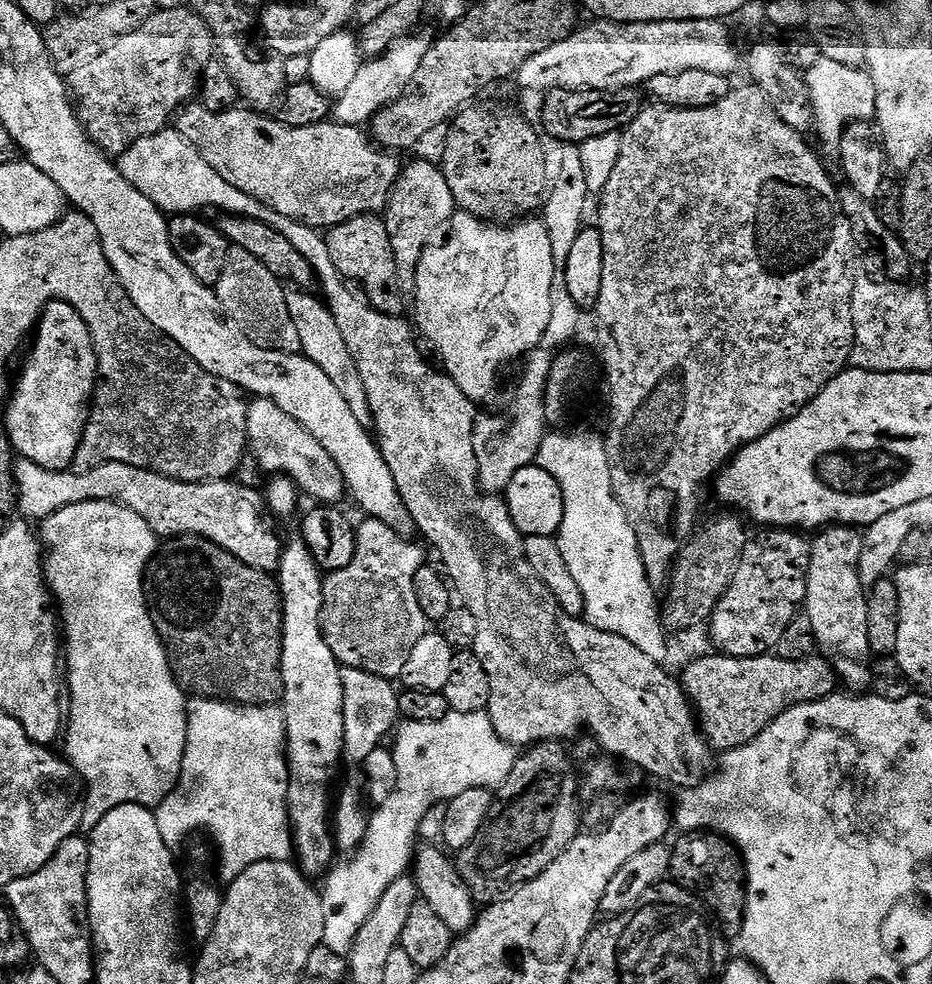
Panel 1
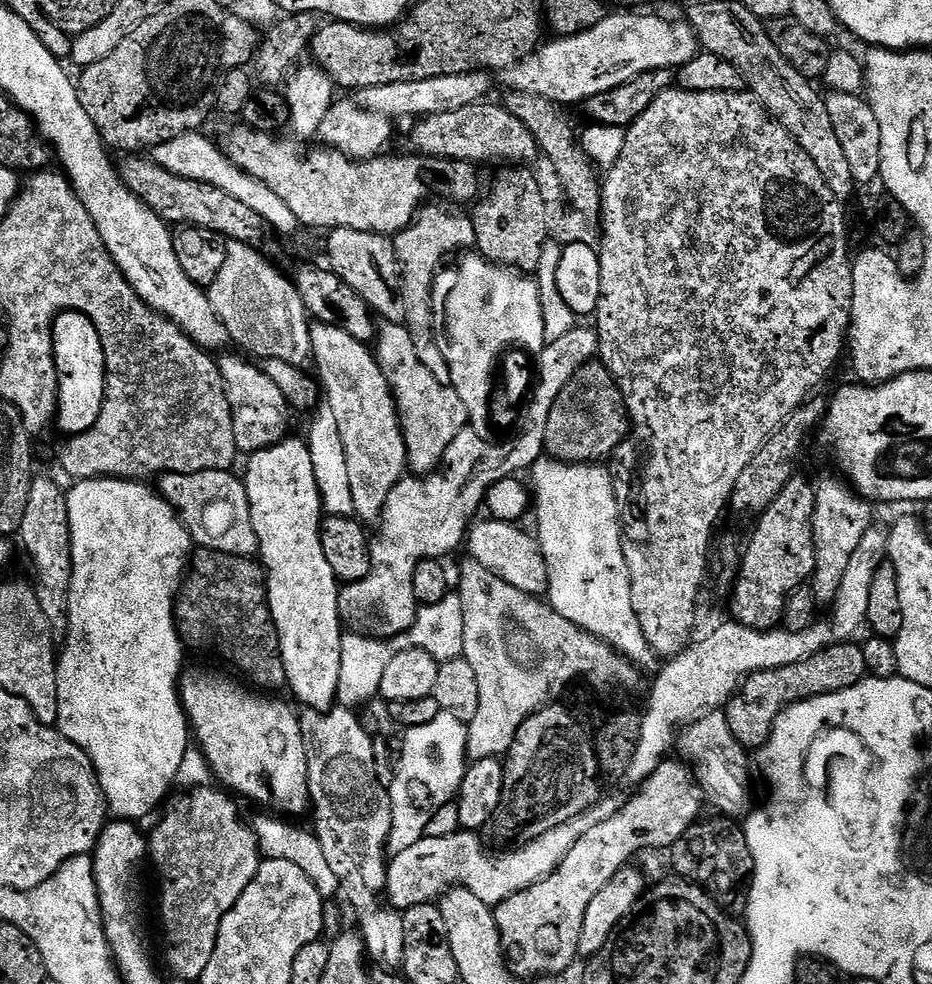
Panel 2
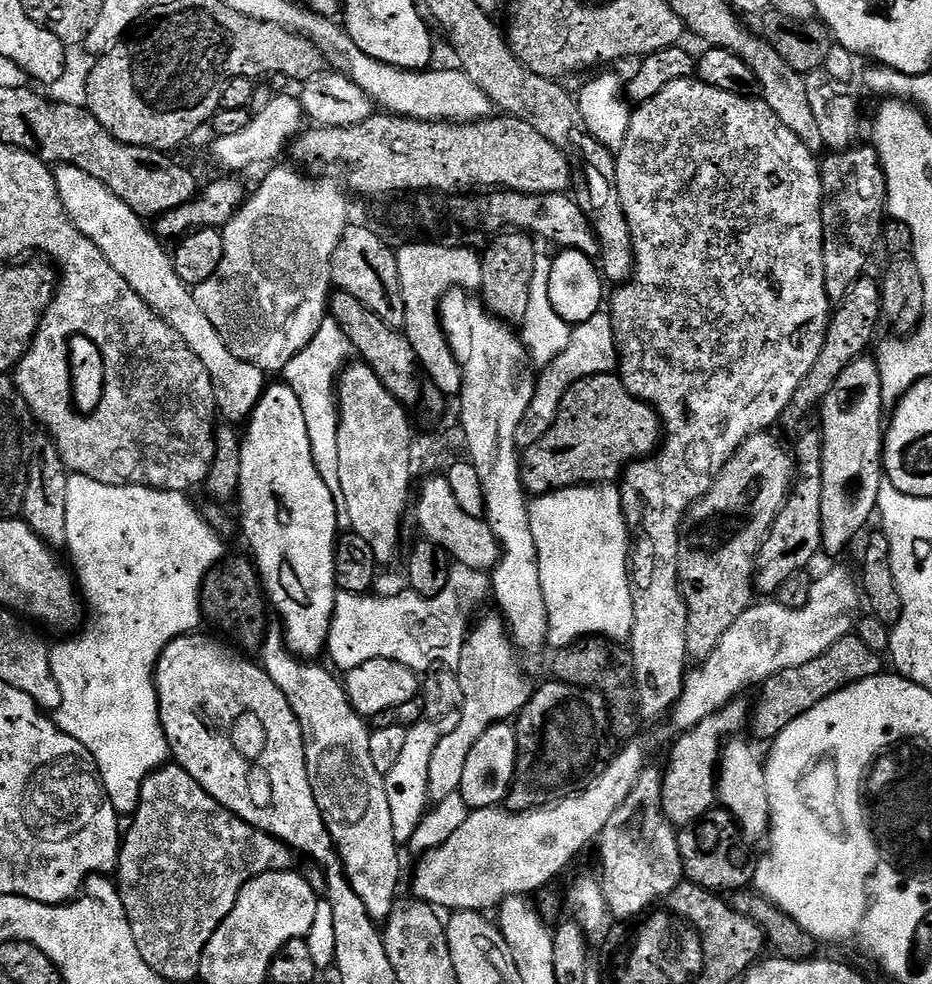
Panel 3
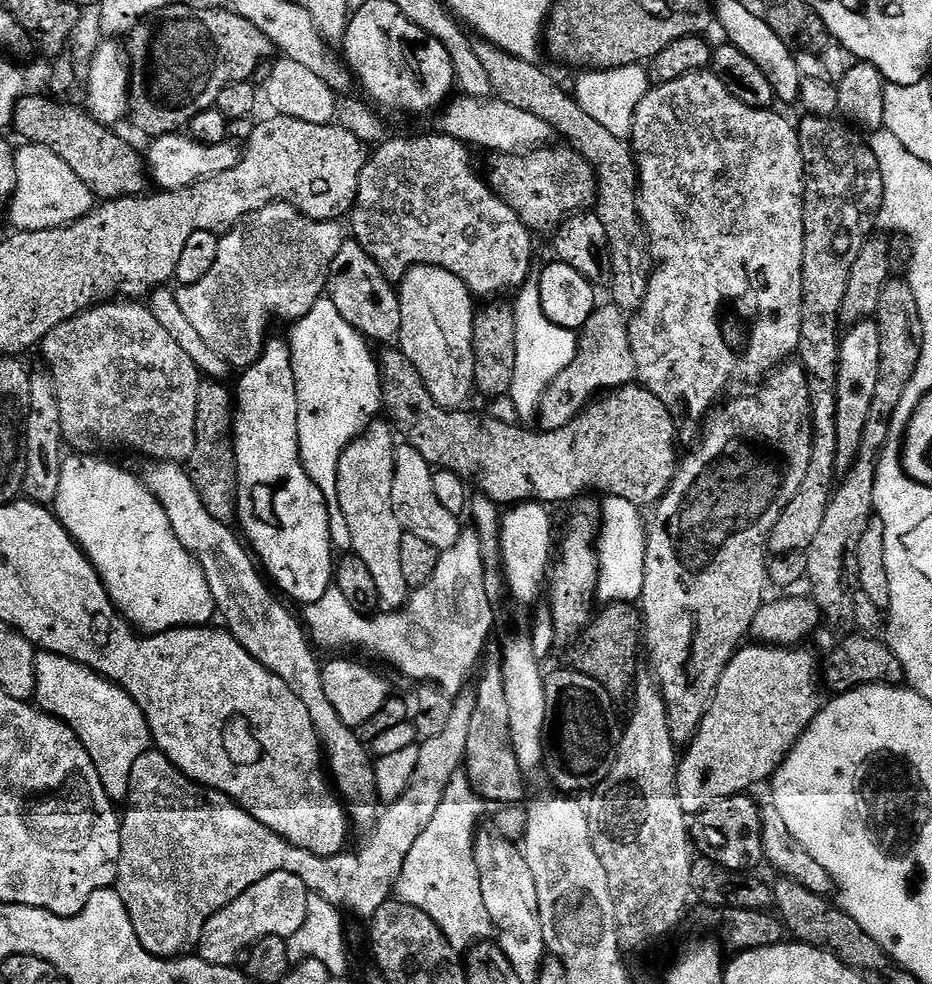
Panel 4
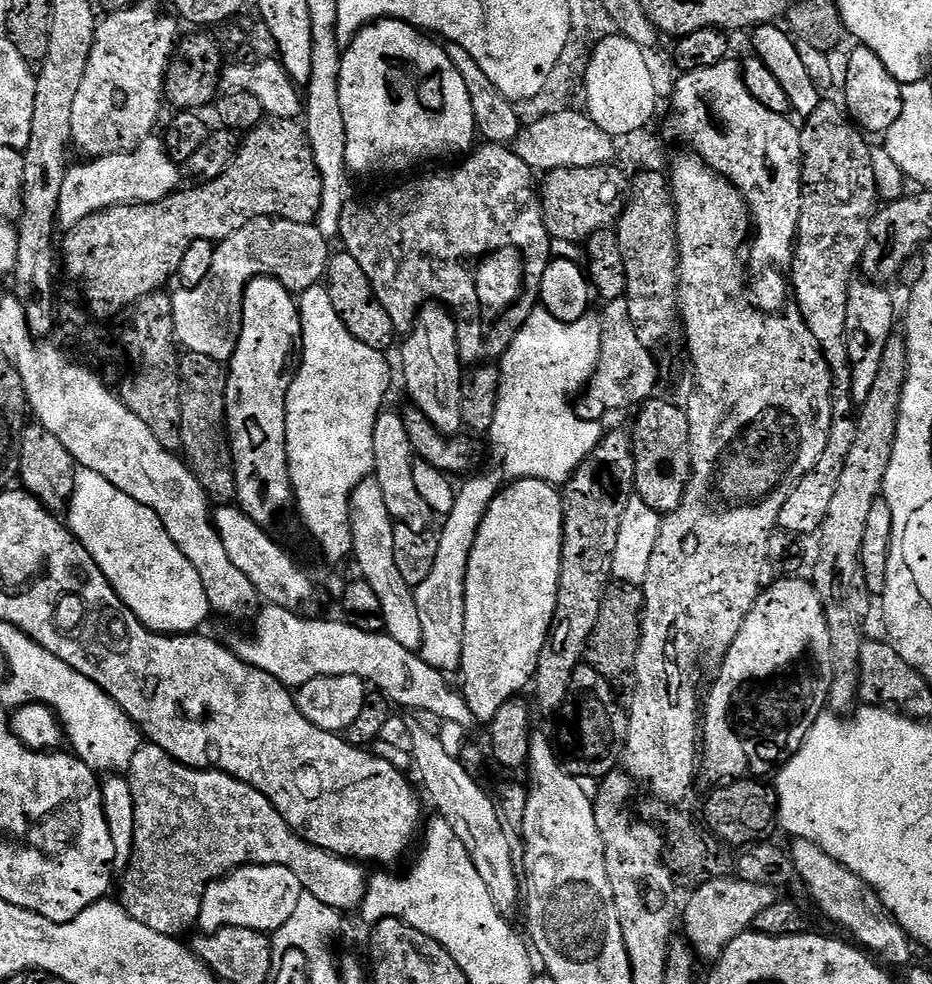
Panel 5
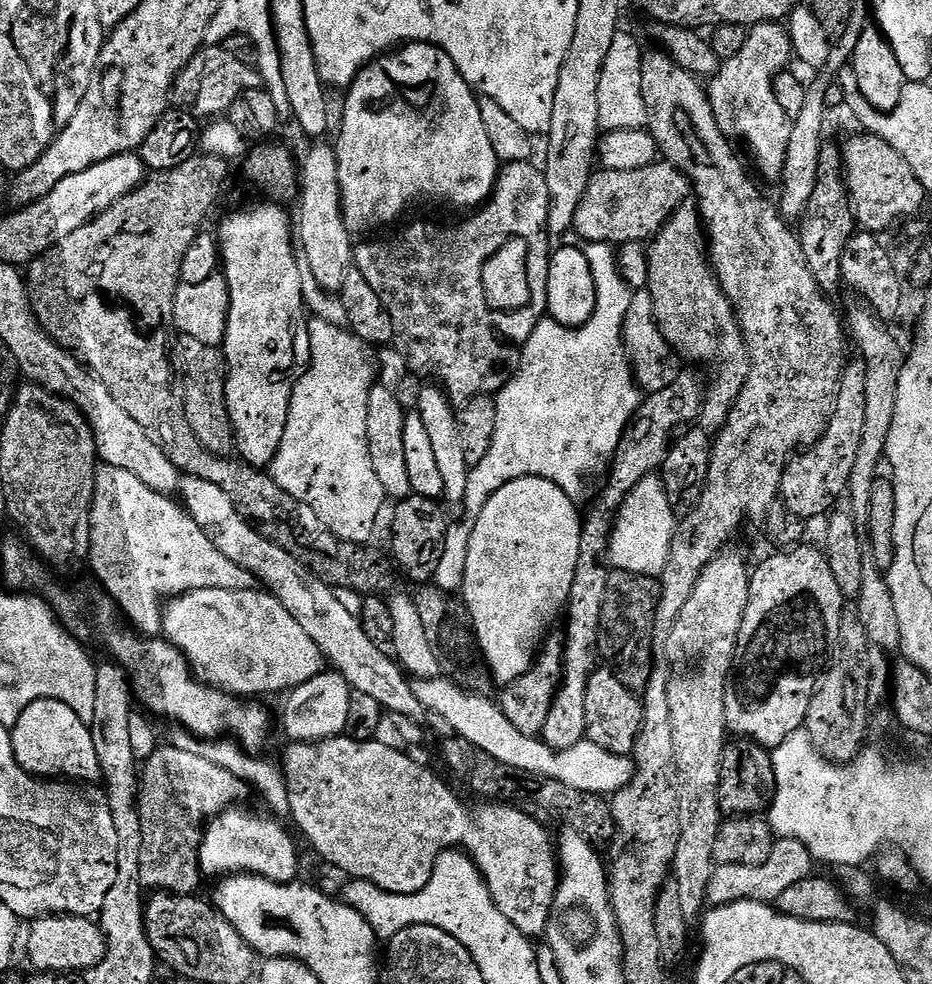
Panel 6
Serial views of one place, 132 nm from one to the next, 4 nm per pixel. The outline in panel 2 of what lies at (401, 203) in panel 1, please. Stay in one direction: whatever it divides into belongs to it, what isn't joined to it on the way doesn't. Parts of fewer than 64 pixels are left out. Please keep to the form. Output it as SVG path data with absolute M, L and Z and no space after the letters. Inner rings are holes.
M436 202L429 203L416 213L410 226L397 232L394 237L396 262L402 277L400 297L406 302L404 327L407 328L410 338L414 338L414 350L418 350L422 366L426 366L426 370L430 370L430 374L434 374L434 378L438 378L438 382L443 384L451 384L452 379L441 341L436 341L436 332L432 329L432 283L436 280L440 263L451 252L459 253L461 250L472 250L476 247L472 217L465 213L463 216L460 212L463 211L453 210Z

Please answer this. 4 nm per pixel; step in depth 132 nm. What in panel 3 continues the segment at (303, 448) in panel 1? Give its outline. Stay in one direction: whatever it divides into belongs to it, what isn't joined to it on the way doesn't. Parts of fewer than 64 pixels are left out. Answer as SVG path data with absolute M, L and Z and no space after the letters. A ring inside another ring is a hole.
M73 164L57 165L54 171L59 197L62 198L67 216L82 234L86 234L102 250L114 270L172 329L182 335L183 341L198 355L212 379L217 413L223 419L225 416L229 425L243 425L264 396L265 372L242 358L236 358L229 350L221 334L218 334L206 313L196 303L193 289L178 276L173 255L169 249L167 252L165 243L155 231L145 225L147 223L143 217L135 214L126 202L103 186L98 178Z

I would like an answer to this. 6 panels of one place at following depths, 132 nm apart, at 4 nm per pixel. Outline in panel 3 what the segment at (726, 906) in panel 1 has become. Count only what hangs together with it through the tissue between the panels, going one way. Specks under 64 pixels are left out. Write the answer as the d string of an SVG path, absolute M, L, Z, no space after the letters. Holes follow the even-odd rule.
M713 810L703 820L681 827L678 832L678 850L685 877L709 892L731 894L747 889L753 883L756 875L753 849L729 812Z

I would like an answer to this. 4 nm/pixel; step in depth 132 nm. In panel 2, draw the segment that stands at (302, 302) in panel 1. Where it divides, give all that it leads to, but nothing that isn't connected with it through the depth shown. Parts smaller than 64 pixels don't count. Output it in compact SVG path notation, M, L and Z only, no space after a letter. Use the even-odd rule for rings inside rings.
M319 322L313 323L311 330L311 359L316 362L320 374L318 382L323 399L334 414L334 422L338 422L342 450L346 450L355 519L364 526L379 525L390 490L404 479L408 468L408 451L392 387L386 382L386 374L382 374L369 345L358 342L358 338L350 338L346 330Z

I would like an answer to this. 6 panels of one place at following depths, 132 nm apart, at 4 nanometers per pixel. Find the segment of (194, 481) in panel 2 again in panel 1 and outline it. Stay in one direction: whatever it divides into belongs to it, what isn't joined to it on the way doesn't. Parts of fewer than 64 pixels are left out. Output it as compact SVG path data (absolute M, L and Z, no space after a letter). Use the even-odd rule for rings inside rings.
M20 458L15 461L14 467L16 469L16 503L18 505L19 515L29 516L24 517L29 521L36 520L36 522L43 522L48 516L58 514L58 510L66 510L66 506L78 506L82 502L114 502L126 506L126 510L134 510L134 514L138 514L138 518L142 518L142 522L146 522L146 526L150 526L150 530L154 530L157 538L175 538L178 536L201 536L210 542L214 542L218 546L222 546L222 550L226 550L230 554L234 554L234 558L238 558L242 562L246 562L246 566L250 566L254 570L262 570L263 572L272 574L279 569L280 554L282 551L282 539L276 533L276 528L273 517L268 510L268 502L263 491L256 488L248 488L246 485L237 482L235 479L229 478L226 480L204 480L201 484L194 482L182 482L174 478L166 478L157 472L151 472L145 468L138 466L130 466L126 462L102 462L102 466L94 466L94 470L90 470L86 474L78 474L71 470L66 472L59 472L58 470L46 470L46 466L38 466L38 462L30 462L29 460Z

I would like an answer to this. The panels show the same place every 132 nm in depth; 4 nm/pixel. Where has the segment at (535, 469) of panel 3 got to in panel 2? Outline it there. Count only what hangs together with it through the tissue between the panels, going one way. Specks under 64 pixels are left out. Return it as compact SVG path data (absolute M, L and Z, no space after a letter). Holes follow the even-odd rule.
M602 362L586 363L580 370L574 374L572 380L568 385L562 387L562 392L559 394L557 401L554 402L553 409L550 411L550 418L546 427L546 438L544 451L551 459L560 460L563 464L595 464L597 462L604 462L611 457L615 452L616 447L620 445L625 438L627 438L630 431L630 421L628 418L628 407L622 398L622 390L616 385L616 379L610 374L610 370Z

